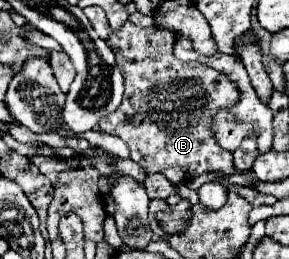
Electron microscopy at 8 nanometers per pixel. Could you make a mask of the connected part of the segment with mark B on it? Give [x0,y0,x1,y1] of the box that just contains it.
[103,22,241,182]

